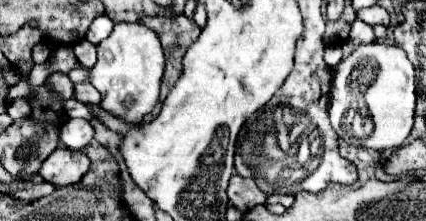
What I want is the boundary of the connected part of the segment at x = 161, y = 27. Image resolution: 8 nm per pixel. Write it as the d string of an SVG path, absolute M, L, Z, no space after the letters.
M187 16L177 18L141 18L139 22L147 24L147 28L153 28L161 40L163 52L165 52L165 74L161 80L161 100L169 94L175 80L181 74L181 58L187 52L187 48L197 40L201 34L201 28L195 24L195 20Z

